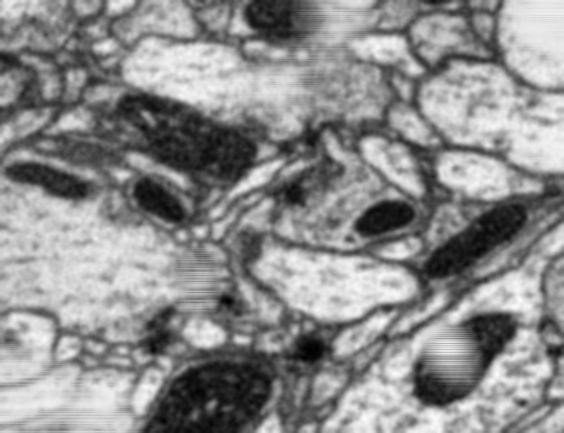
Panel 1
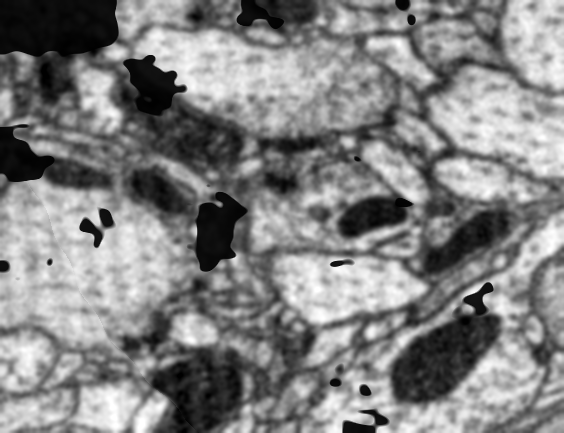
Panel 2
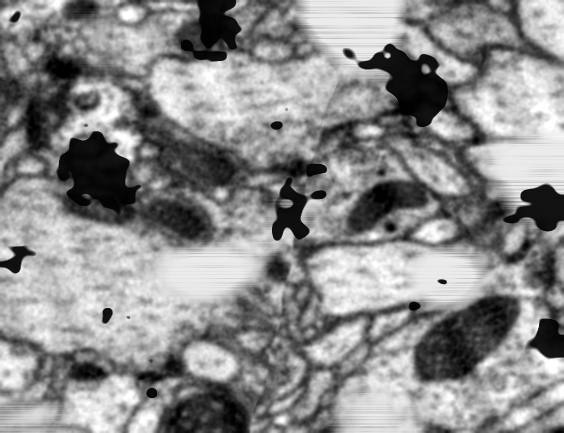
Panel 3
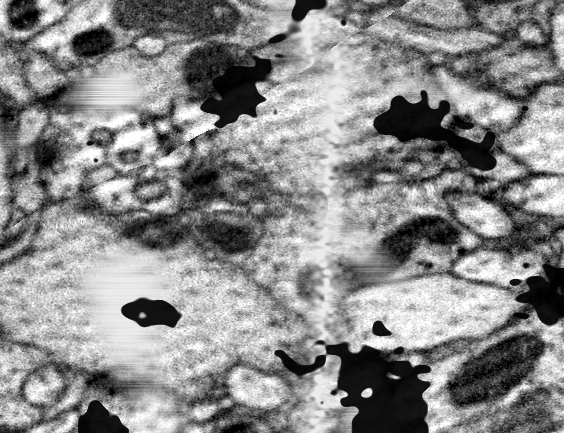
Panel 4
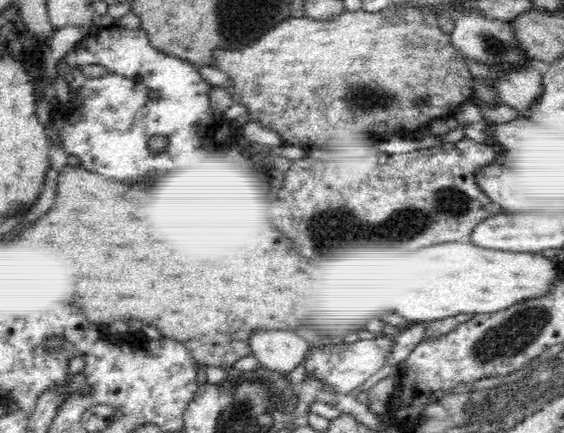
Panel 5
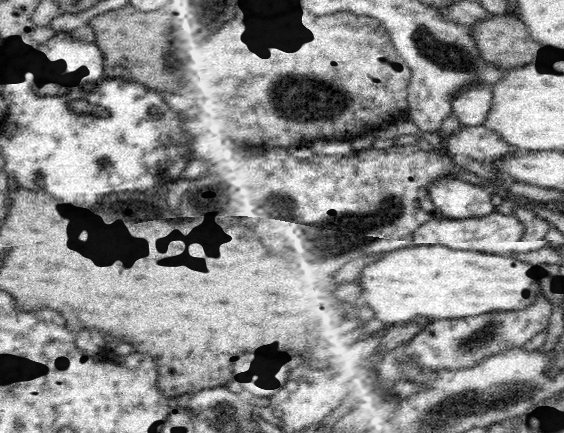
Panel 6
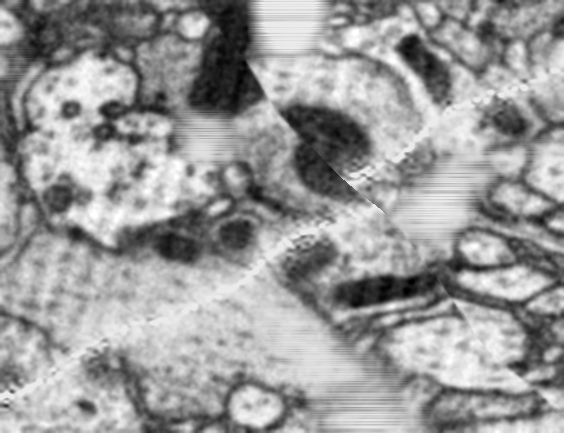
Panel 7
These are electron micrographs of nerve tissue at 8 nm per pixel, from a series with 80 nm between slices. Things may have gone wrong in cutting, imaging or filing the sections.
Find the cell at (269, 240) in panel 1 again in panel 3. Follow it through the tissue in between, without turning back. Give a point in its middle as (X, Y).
(351, 279)

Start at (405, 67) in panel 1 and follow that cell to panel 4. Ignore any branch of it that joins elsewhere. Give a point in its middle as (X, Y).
(481, 105)

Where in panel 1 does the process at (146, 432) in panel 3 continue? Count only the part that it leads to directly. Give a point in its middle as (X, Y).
(150, 380)

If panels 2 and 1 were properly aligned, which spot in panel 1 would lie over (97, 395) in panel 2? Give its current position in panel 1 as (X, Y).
(94, 380)

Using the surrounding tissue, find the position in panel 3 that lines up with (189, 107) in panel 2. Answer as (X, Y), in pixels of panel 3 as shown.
(193, 133)

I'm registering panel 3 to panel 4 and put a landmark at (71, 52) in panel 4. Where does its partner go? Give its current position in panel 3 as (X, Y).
(60, 17)

